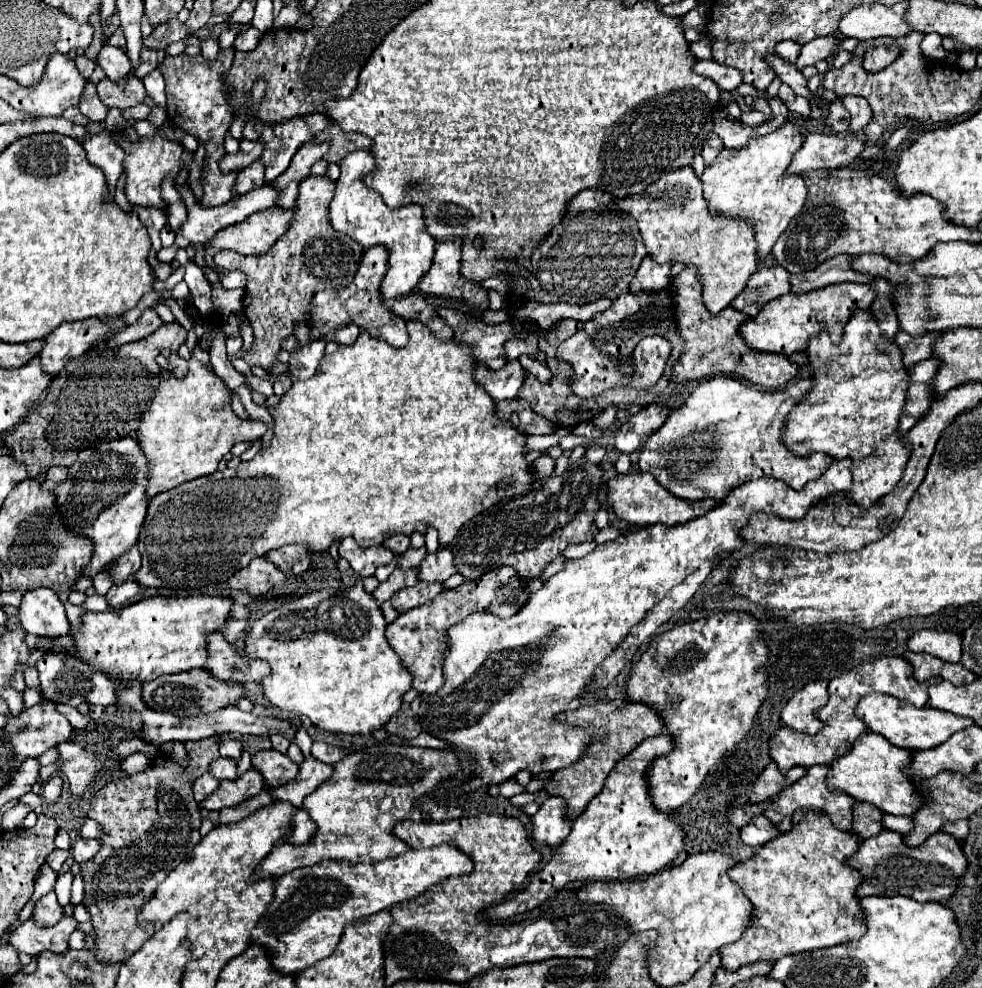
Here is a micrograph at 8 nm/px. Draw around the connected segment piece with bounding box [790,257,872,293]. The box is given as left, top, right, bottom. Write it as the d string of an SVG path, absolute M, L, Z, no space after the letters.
M834 257L834 259L824 261L814 271L808 271L802 275L790 275L790 291L808 293L808 291L844 283L844 281L854 281L854 283L856 279L862 279L862 283L872 281L870 277L860 277L860 273L852 273L852 269L848 269L848 261L850 257Z

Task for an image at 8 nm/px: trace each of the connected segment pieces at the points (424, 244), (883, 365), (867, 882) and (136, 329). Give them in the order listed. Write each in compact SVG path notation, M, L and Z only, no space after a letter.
M354 151L340 161L340 177L336 181L336 195L330 203L330 225L358 241L364 249L384 245L390 251L388 271L380 285L382 299L396 299L416 289L420 279L428 273L434 257L434 239L426 231L420 205L404 205L390 209L381 196L362 183L362 173L374 169L374 159L368 151Z
M866 309L854 313L848 325L844 325L840 345L834 345L828 333L818 333L816 337L812 337L812 341L808 341L804 353L810 363L808 369L812 377L812 387L786 415L780 439L786 449L790 449L796 457L808 457L816 451L826 453L832 459L848 457L852 461L854 483L846 497L858 507L868 509L900 481L910 455L910 445L900 443L900 437L896 433L900 409L904 407L908 387L908 369L902 365L902 351L890 341L880 341L880 327L876 325L876 321L872 321L872 317L868 317Z
M884 829L880 835L860 841L858 851L852 857L848 857L846 863L862 875L862 883L856 889L858 897L904 895L920 903L946 903L956 891L962 873L966 871L966 857L960 849L960 843L952 835L942 831L930 835L918 847L906 847L902 835Z
M146 309L146 311L142 313L142 317L140 317L134 325L128 325L128 327L120 329L120 331L114 333L106 343L108 343L110 347L120 347L120 345L124 345L124 343L144 339L144 337L152 335L160 325L162 325L162 321L160 321L160 317L156 315L156 311L154 311L154 309Z

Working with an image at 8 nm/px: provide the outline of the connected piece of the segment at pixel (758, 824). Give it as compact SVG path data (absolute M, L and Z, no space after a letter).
M762 815L754 817L748 825L744 825L740 829L740 839L746 845L750 845L752 849L758 849L760 845L768 843L770 837L776 837L776 835L780 835L780 831L766 817L762 817Z

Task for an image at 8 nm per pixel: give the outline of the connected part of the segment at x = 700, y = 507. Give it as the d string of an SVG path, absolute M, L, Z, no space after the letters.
M650 473L612 477L608 481L608 503L612 505L616 515L628 523L634 523L634 525L664 523L670 527L696 519L696 515L704 515L704 507L706 507L706 501L686 501L686 499L674 497L670 491L658 485Z

